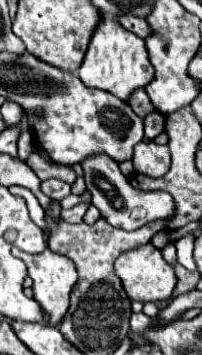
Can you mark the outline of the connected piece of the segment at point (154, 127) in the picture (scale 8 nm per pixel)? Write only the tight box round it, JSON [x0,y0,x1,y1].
[144,112,164,140]

